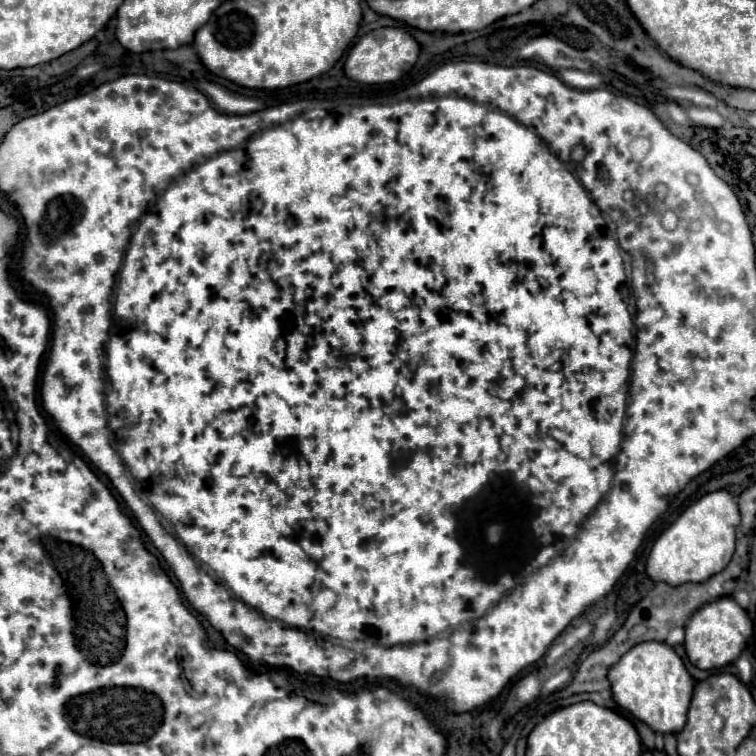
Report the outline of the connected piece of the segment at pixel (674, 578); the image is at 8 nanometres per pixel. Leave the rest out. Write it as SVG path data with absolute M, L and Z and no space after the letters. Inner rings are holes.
M726 490L706 494L696 504L686 508L680 518L660 534L646 560L648 578L654 582L666 582L668 586L680 586L686 582L706 582L714 574L722 572L730 562L734 554L738 524L738 506Z

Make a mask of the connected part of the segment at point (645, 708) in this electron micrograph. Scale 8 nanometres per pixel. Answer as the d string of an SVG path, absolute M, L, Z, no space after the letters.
M642 642L632 646L620 658L620 662L608 670L608 680L616 704L648 724L654 732L678 734L682 730L682 724L686 724L686 708L690 706L694 680L684 668L680 656L668 644Z

